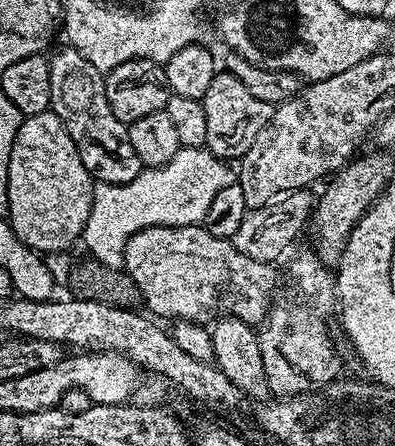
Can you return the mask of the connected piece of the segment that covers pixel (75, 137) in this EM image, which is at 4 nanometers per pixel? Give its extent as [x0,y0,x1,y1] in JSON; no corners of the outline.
[49,47,142,185]

